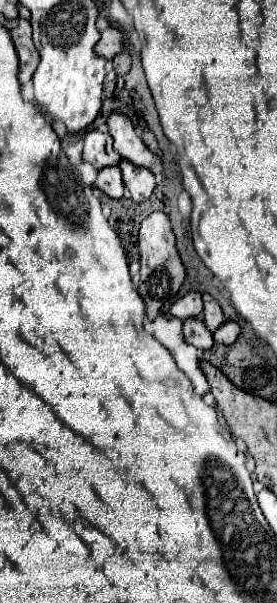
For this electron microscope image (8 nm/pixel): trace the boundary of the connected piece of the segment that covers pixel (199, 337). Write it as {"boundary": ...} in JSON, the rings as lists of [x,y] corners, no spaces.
{"boundary":[[[193,317],[193,319],[185,319],[183,323],[183,339],[189,345],[195,345],[199,349],[211,349],[213,347],[213,333],[205,327],[201,317]]]}

